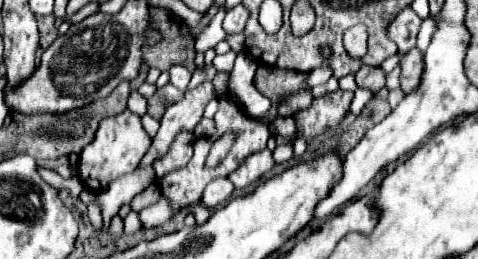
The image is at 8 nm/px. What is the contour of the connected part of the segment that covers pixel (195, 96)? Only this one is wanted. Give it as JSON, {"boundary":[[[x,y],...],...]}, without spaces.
{"boundary":[[[204,81],[200,83],[196,89],[188,89],[186,95],[170,105],[160,121],[160,129],[156,133],[156,137],[152,139],[150,149],[146,151],[146,155],[142,157],[142,167],[152,165],[154,159],[158,159],[158,155],[162,155],[162,151],[166,151],[166,147],[170,147],[170,139],[174,139],[174,135],[178,135],[178,131],[194,131],[194,127],[198,125],[198,121],[202,119],[204,107],[208,105],[208,101],[216,99],[216,89],[212,85],[212,81]]]}

